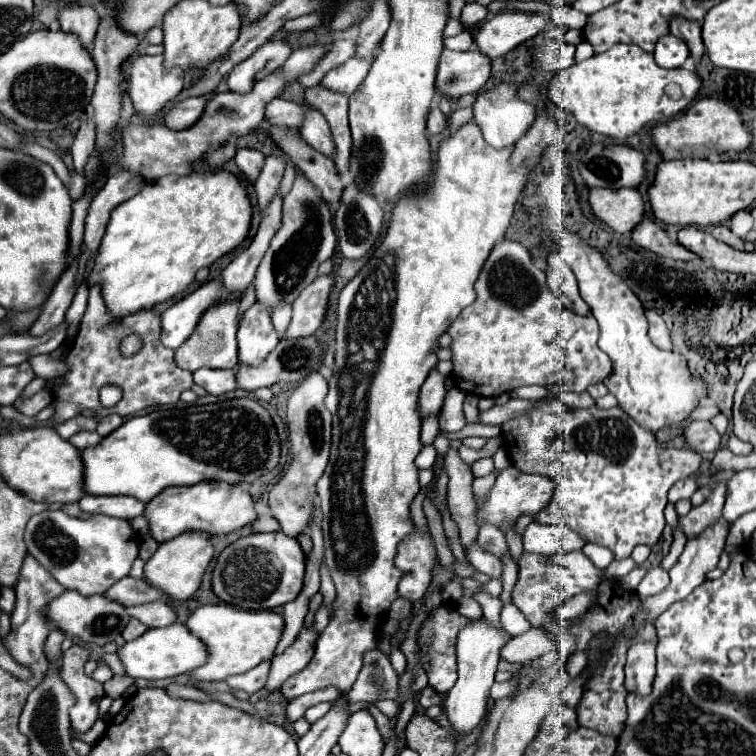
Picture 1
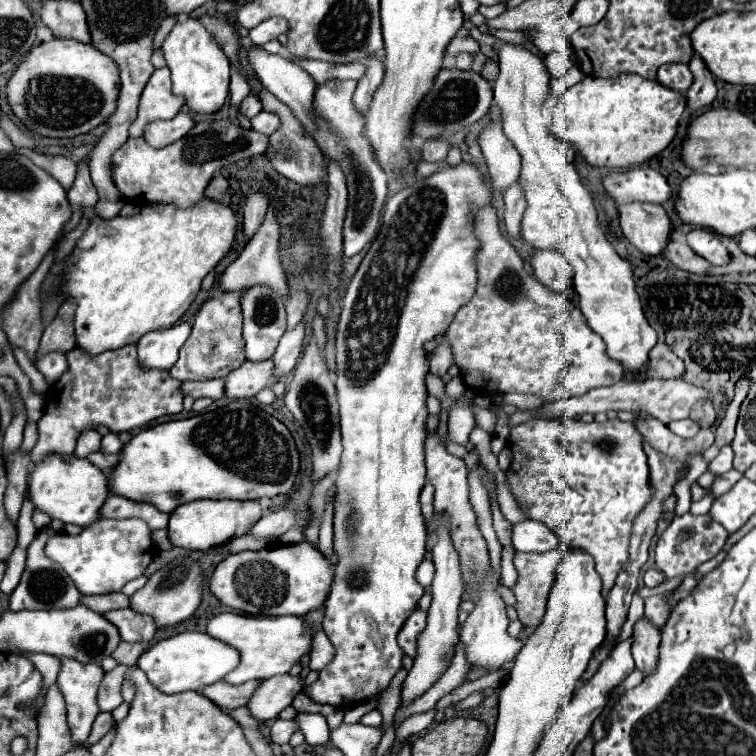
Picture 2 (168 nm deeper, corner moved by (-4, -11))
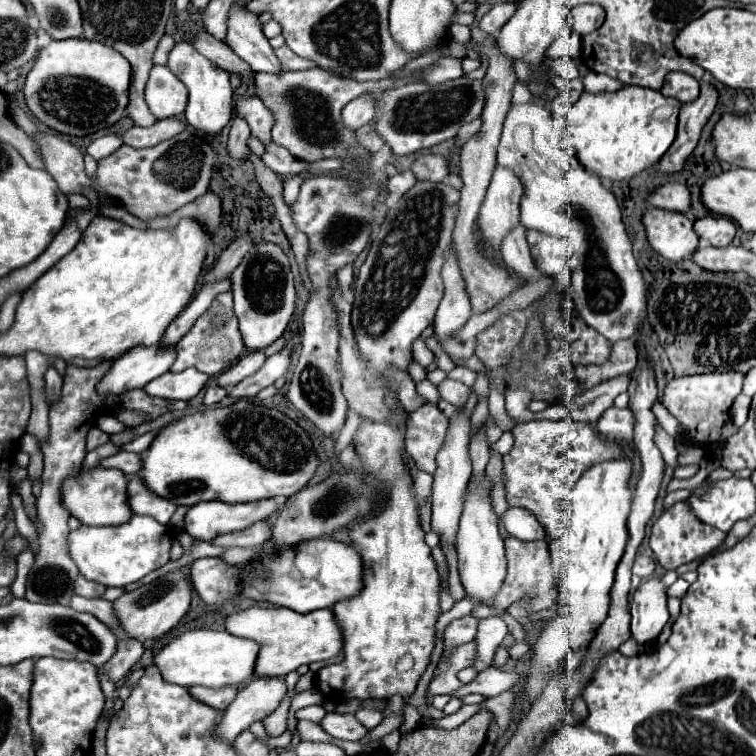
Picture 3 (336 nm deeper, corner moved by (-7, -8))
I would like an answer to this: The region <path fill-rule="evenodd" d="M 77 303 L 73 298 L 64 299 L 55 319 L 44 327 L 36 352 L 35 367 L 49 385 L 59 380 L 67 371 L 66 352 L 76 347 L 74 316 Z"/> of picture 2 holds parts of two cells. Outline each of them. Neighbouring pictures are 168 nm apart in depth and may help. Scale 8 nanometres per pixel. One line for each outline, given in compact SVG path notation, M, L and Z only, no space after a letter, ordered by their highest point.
M73 298L64 299L55 319L44 327L36 357L39 357L42 353L52 351L70 352L73 347L76 347L74 330L76 308L77 303Z
M61 351L42 353L34 363L37 371L43 374L44 380L47 380L49 385L57 382L68 368L66 352Z

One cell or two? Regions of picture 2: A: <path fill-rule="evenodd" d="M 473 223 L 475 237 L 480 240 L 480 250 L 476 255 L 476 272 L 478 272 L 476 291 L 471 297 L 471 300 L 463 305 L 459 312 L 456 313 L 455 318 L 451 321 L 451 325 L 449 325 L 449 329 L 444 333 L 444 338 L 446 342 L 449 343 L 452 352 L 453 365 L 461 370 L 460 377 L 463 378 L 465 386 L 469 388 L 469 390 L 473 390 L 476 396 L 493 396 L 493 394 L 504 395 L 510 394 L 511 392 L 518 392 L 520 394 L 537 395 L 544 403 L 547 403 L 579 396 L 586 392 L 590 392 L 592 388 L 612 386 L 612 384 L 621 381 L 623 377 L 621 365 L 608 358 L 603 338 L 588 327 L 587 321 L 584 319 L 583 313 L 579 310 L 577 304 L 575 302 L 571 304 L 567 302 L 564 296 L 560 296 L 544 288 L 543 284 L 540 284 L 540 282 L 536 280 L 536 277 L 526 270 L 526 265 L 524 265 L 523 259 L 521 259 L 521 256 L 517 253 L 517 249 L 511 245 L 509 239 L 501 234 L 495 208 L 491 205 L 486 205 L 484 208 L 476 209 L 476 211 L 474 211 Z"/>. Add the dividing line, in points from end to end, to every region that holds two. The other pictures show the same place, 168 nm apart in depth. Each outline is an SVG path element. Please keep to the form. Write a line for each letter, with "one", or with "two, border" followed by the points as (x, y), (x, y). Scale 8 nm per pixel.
A: one

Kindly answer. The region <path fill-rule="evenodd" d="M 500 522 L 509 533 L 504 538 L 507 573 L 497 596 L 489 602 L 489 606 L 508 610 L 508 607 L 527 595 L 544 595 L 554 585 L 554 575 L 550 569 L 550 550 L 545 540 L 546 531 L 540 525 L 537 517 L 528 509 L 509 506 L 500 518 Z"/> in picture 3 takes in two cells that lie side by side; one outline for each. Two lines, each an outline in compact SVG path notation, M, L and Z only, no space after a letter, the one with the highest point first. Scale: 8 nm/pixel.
M509 506L502 514L500 522L509 536L519 541L537 541L545 539L547 535L537 517L528 509Z
M508 536L504 538L505 555L507 561L507 573L501 589L497 596L489 602L489 606L508 610L508 607L518 602L518 599L527 595L544 595L554 585L554 575L550 569L550 550L545 539L537 541L519 541L515 537Z

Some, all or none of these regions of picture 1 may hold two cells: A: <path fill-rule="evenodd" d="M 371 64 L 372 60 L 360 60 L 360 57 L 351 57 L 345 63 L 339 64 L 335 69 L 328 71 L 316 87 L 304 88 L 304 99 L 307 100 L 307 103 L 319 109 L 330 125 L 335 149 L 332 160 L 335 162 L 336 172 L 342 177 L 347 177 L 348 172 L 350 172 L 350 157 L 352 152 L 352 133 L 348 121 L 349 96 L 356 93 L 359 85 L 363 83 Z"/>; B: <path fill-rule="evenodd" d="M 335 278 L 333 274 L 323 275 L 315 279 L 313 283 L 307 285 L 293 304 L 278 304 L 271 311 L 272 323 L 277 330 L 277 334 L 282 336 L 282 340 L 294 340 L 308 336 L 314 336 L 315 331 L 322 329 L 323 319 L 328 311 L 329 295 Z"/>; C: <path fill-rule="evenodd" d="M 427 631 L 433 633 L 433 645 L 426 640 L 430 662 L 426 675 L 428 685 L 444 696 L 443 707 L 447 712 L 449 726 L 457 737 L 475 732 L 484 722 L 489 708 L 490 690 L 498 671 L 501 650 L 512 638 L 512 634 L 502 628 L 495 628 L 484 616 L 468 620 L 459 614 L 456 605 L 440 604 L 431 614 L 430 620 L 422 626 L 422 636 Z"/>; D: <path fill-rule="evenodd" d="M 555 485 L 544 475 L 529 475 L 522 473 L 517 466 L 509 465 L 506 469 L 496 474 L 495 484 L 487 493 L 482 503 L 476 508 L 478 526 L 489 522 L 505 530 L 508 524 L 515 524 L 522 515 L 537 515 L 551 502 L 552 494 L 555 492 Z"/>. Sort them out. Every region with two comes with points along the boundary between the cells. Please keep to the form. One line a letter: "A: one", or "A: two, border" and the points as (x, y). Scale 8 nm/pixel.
A: two, border (317, 84), (333, 91), (348, 96)
B: two, border (292, 304), (291, 317), (282, 335)
C: two, border (468, 620), (458, 631), (455, 638), (457, 677), (451, 688), (443, 695)
D: one

